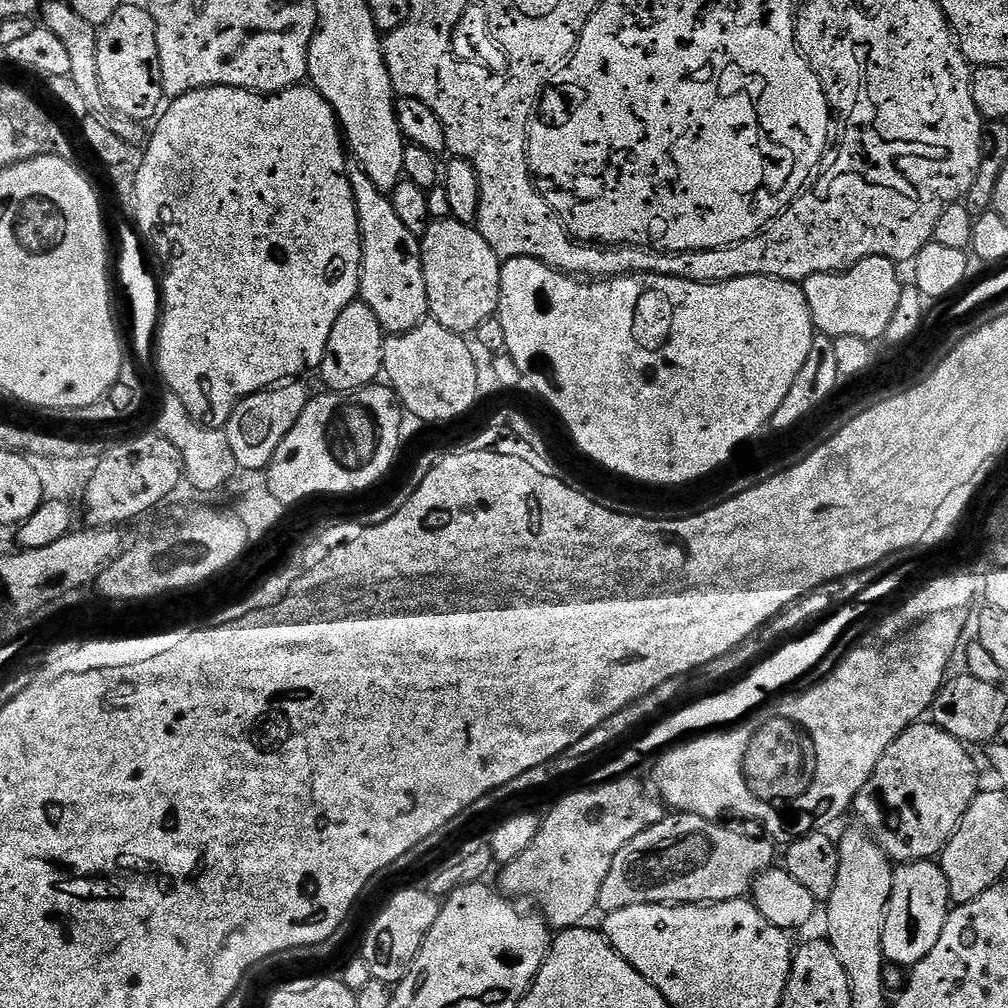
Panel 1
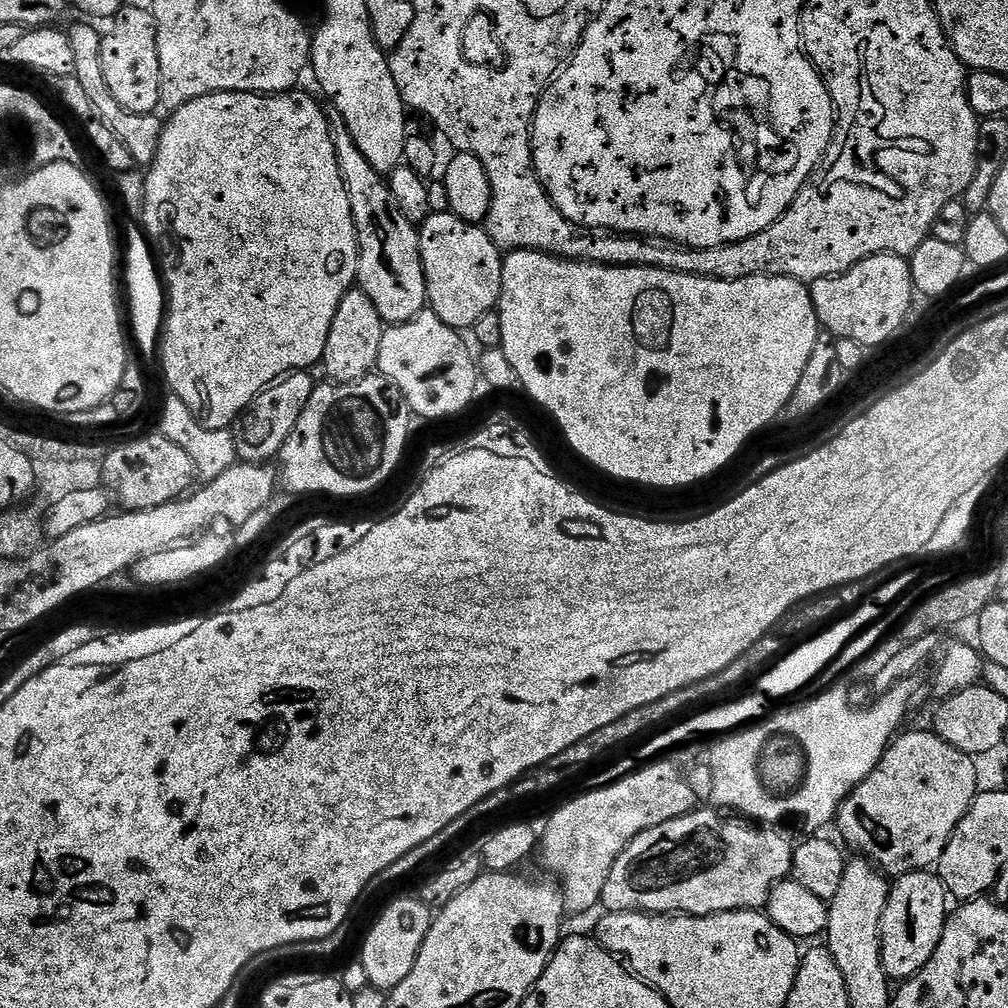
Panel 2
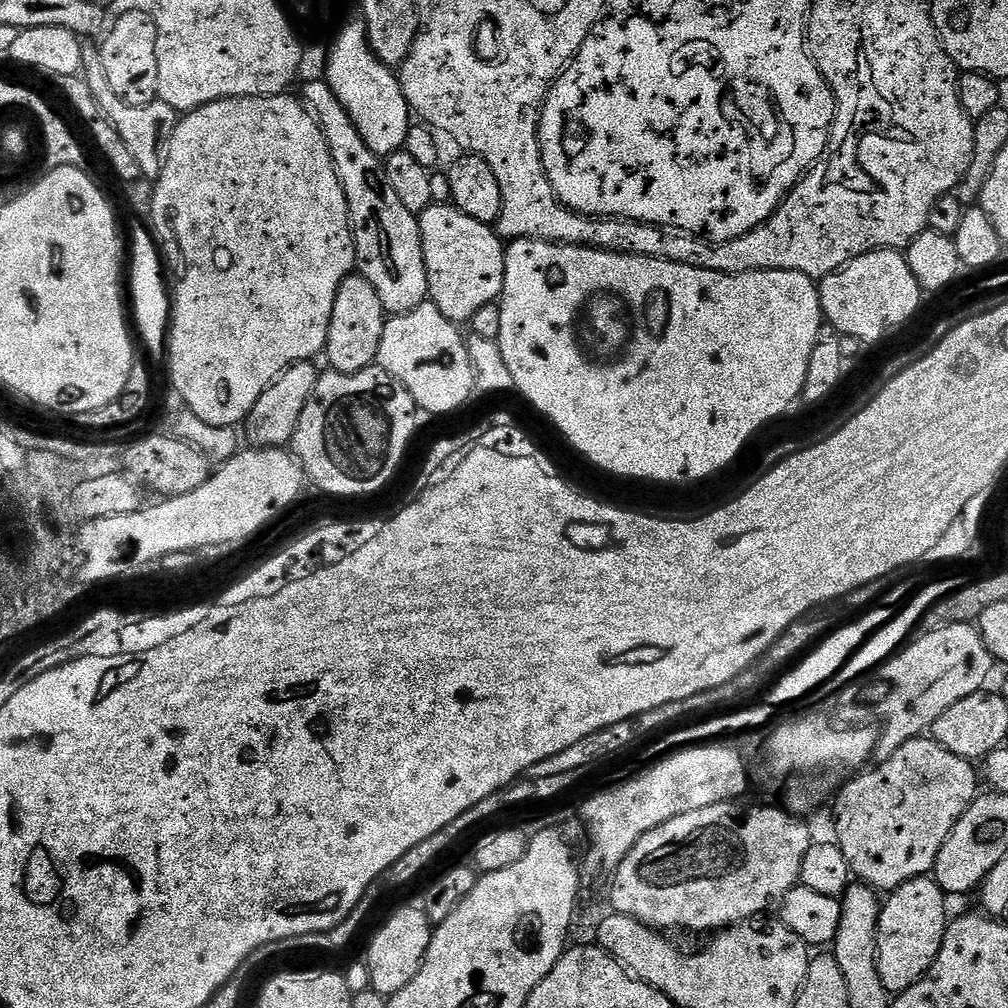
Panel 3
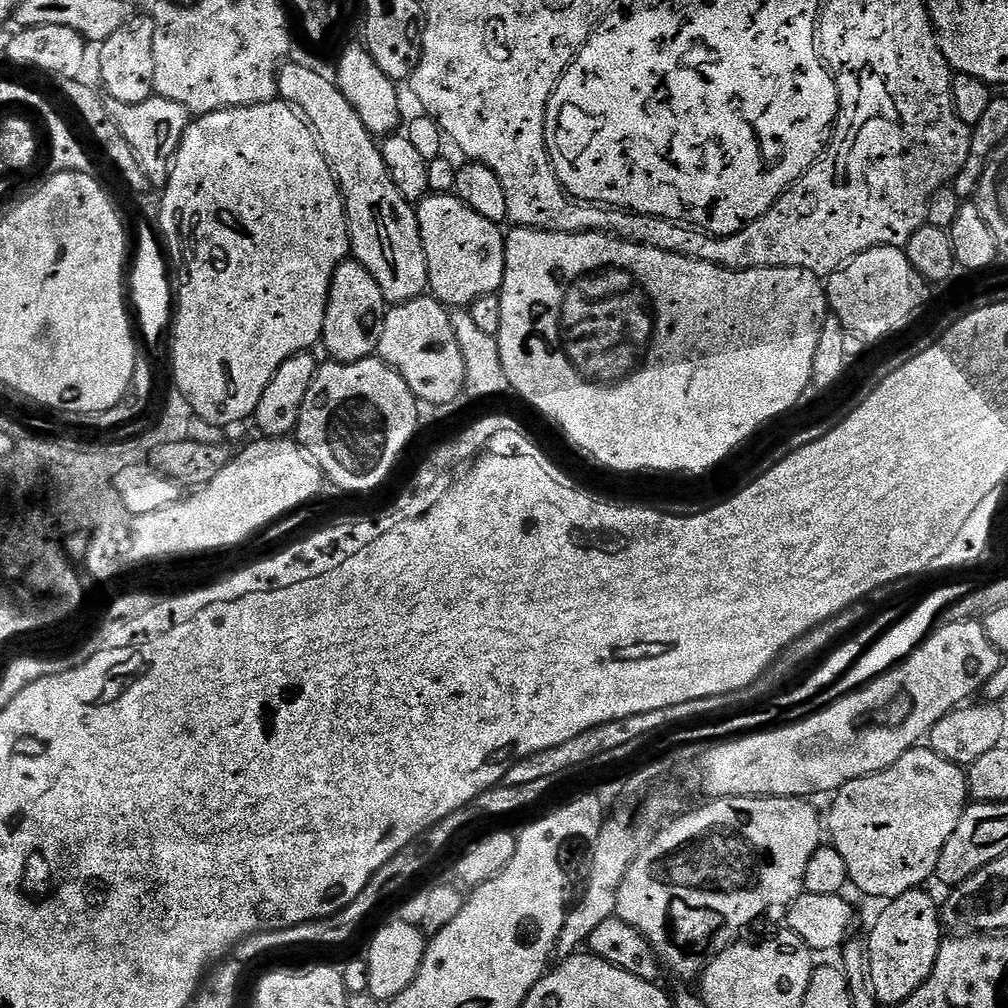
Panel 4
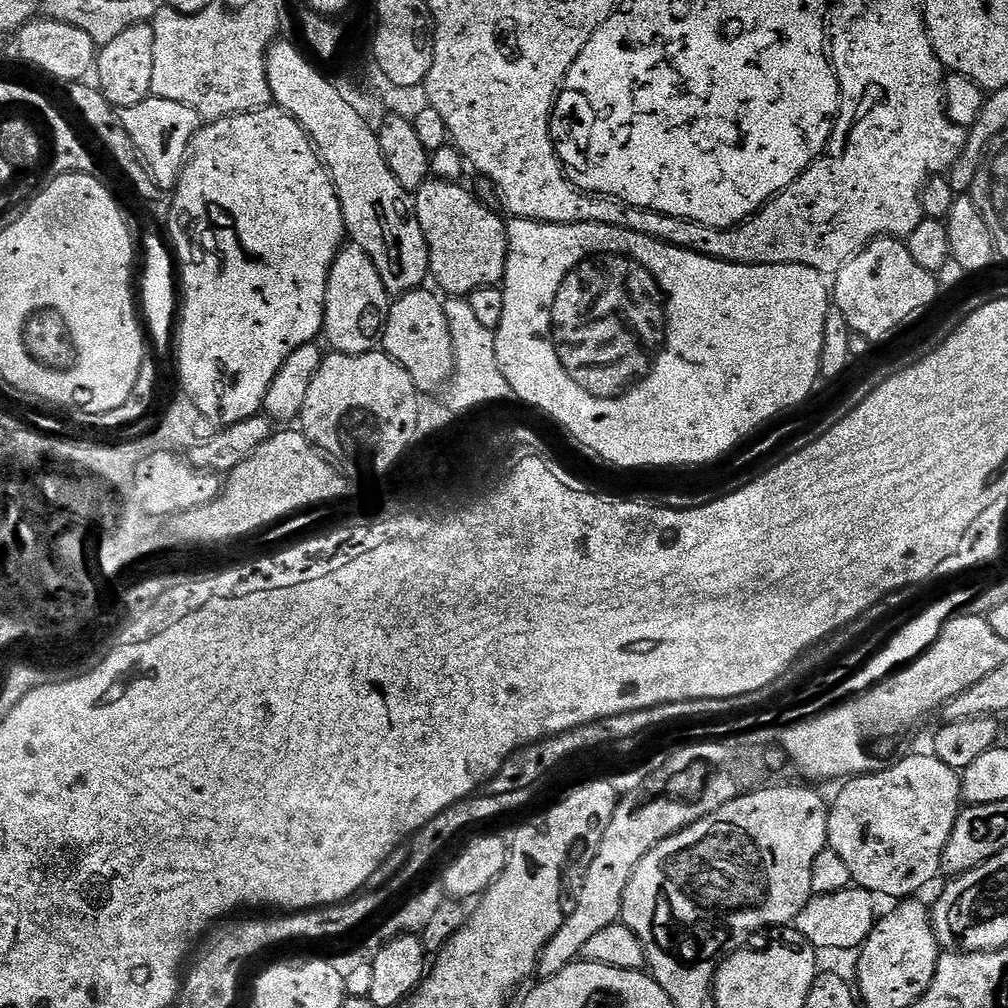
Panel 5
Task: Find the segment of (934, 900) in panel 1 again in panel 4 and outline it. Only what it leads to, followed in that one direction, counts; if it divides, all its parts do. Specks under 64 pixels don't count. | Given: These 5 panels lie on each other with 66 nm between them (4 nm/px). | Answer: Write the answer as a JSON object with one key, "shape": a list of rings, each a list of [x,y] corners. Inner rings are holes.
{"shape":[[[924,890],[902,894],[896,900],[887,901],[881,908],[884,909],[872,933],[866,936],[868,981],[872,983],[881,1005],[898,1006],[910,998],[910,994],[914,994],[914,990],[930,978],[930,970],[934,970],[942,939],[942,912]]]}

